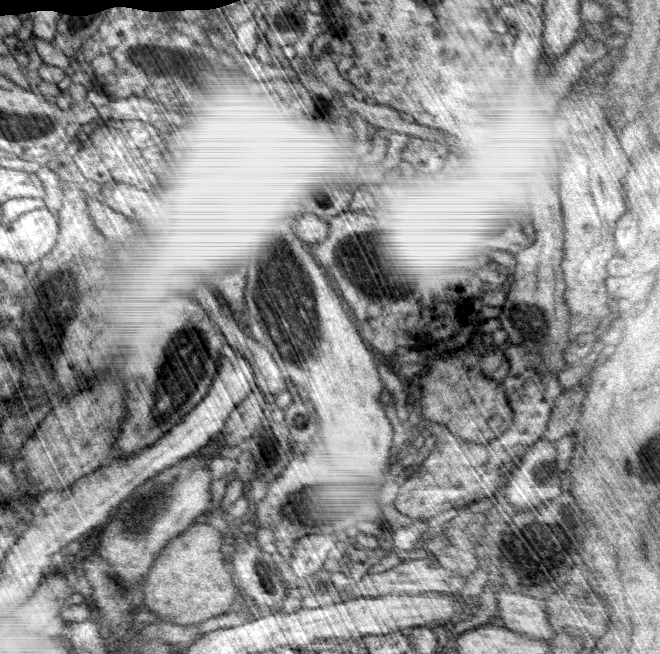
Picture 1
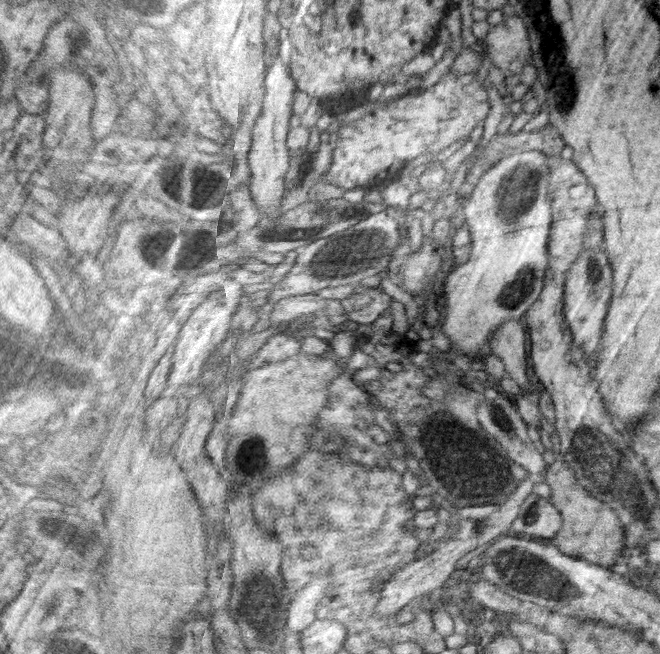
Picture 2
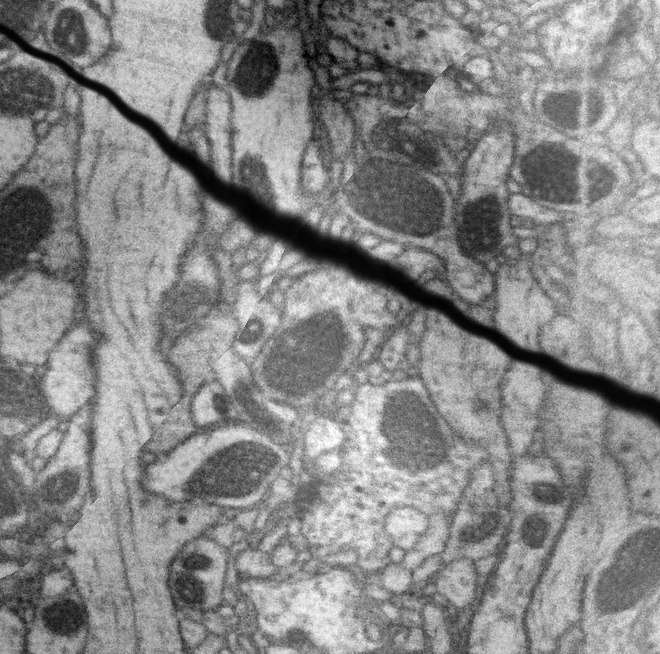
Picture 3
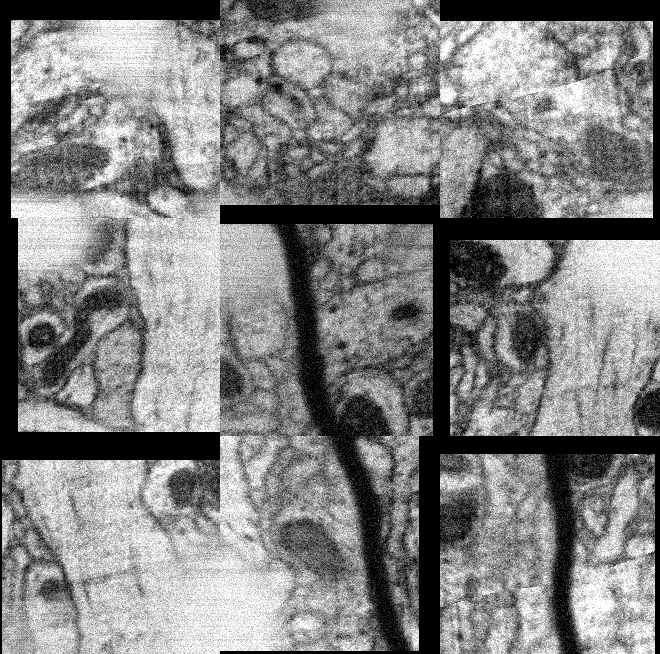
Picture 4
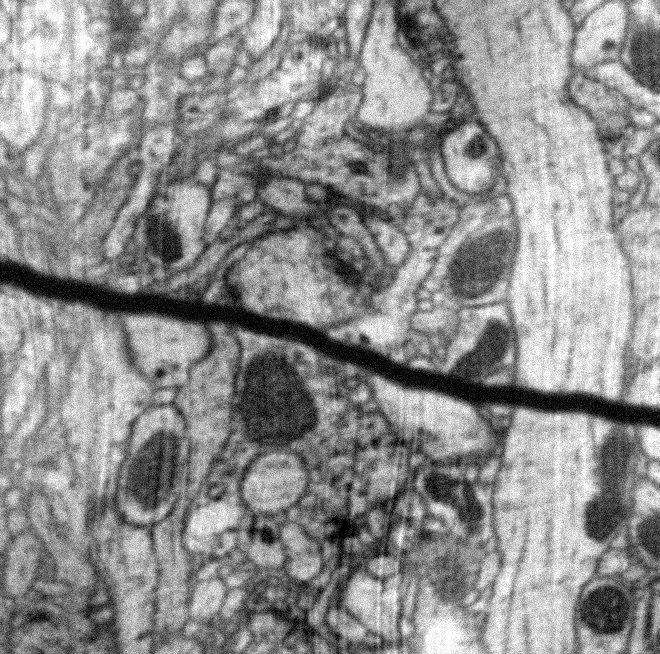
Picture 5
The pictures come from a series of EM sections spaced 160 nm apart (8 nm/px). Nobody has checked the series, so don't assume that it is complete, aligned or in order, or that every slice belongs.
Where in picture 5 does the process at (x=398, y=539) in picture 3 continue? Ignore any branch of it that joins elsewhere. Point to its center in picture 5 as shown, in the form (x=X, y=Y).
(x=273, y=483)

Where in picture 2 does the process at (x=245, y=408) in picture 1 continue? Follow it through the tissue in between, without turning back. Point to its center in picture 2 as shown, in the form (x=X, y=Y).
(x=510, y=342)

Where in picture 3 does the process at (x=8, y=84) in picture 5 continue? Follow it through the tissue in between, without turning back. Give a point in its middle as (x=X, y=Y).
(x=652, y=143)

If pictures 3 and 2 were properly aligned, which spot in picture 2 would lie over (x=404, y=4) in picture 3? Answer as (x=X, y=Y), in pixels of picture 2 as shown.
(x=383, y=111)

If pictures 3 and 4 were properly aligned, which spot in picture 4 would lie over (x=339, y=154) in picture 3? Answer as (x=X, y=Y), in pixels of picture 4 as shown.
(x=133, y=171)

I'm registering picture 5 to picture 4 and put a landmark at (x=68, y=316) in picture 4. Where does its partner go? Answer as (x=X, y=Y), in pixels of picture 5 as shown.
(x=448, y=355)

